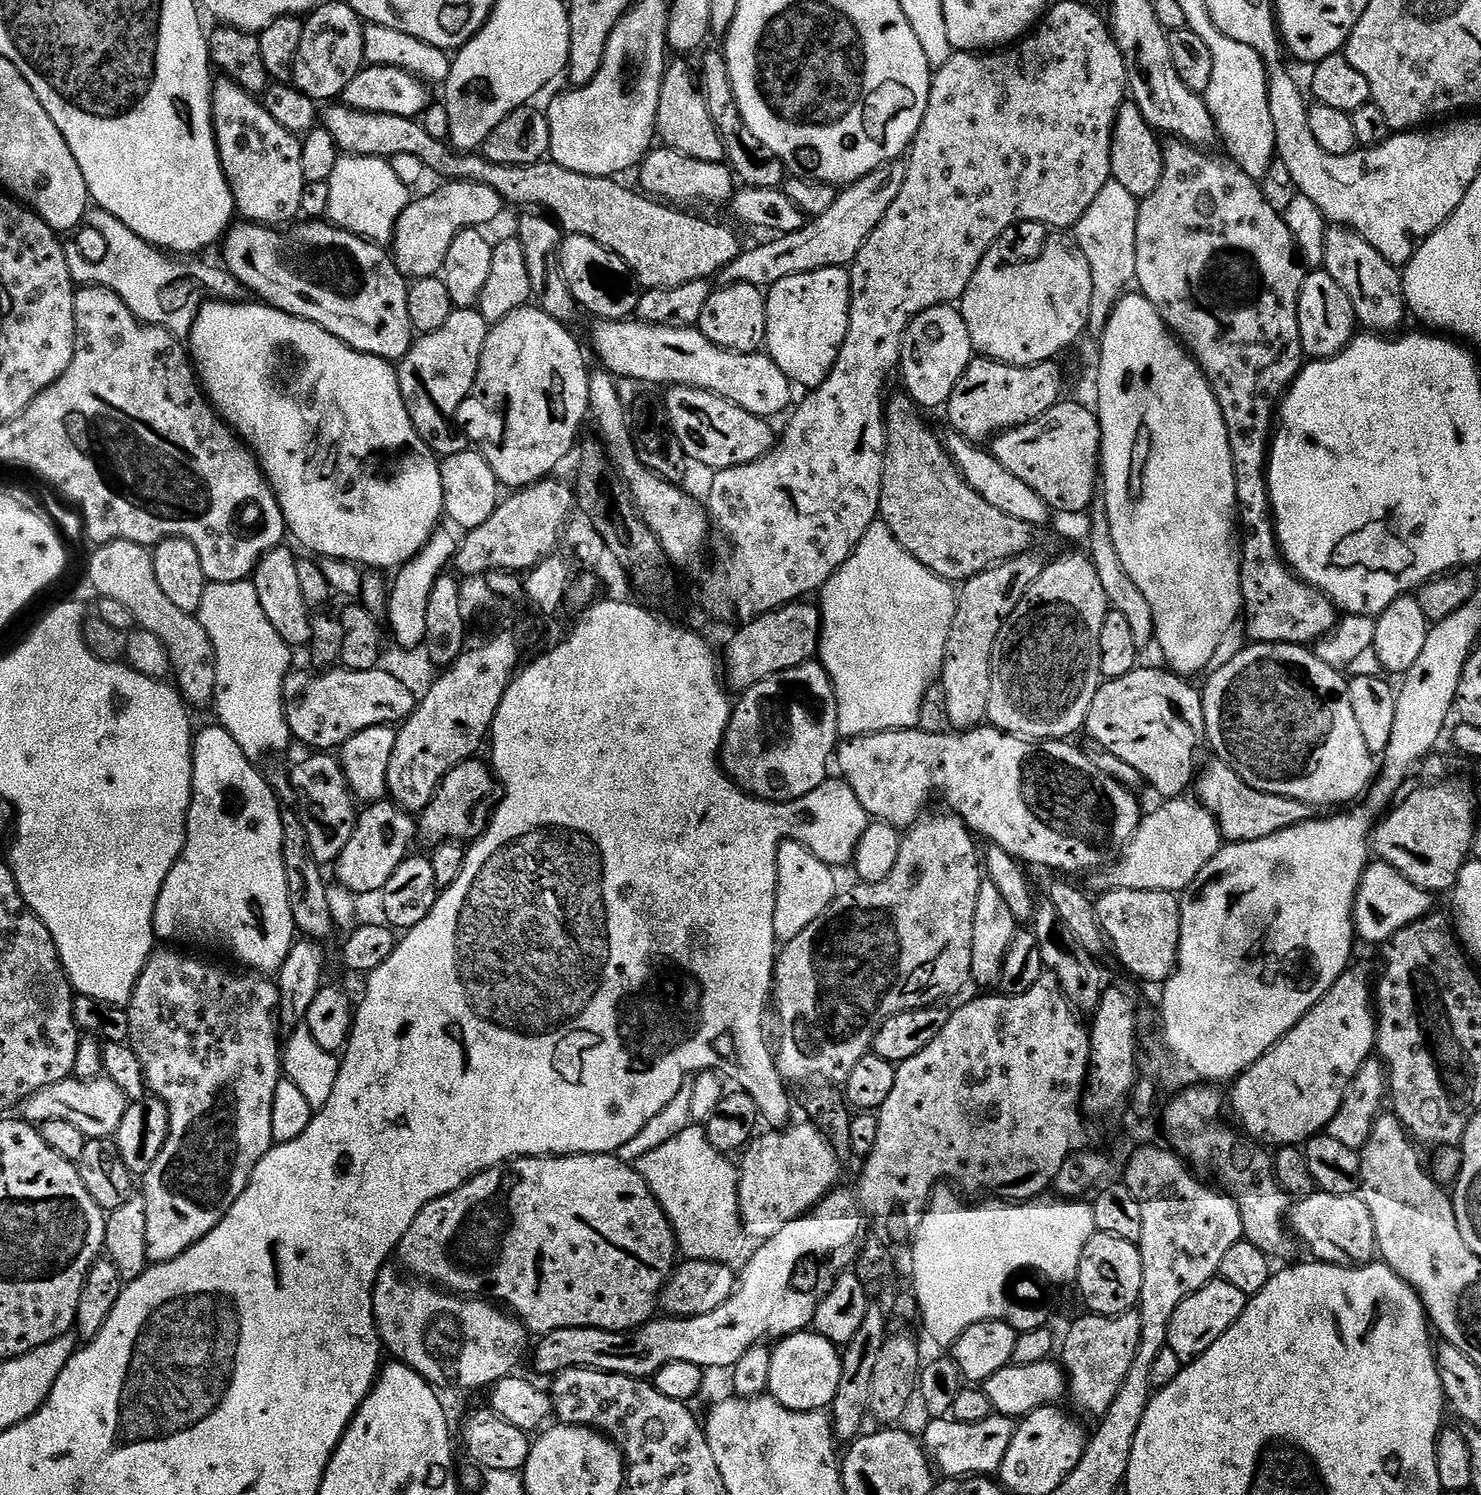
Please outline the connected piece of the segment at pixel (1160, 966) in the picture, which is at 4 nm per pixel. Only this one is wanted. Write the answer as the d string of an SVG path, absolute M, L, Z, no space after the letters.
M1110 888L1099 893L1094 900L1096 921L1104 931L1104 939L1110 945L1110 952L1120 959L1120 964L1132 976L1145 980L1148 984L1163 985L1176 971L1176 959L1180 953L1180 901L1175 892L1159 892L1158 890L1126 890Z

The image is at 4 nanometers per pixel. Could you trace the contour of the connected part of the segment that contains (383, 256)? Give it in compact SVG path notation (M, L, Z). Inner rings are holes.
M312 220L309 224L296 222L283 230L266 224L233 223L222 241L223 267L231 276L238 278L241 286L251 295L252 292L256 295L253 297L259 298L268 307L322 326L322 330L334 334L334 338L355 352L399 362L410 350L414 339L410 310L406 310L409 281L381 245L371 244L331 222L321 220Z

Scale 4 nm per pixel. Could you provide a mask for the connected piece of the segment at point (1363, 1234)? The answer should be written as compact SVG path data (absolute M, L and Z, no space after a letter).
M1319 1190L1311 1196L1301 1196L1291 1205L1286 1216L1290 1231L1301 1245L1308 1247L1309 1257L1322 1264L1337 1264L1343 1268L1360 1268L1377 1259L1374 1218L1366 1210L1359 1194L1330 1194Z

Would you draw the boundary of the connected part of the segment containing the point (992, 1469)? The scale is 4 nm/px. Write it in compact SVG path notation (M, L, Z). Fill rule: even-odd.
M993 1414L982 1422L963 1424L951 1418L936 1418L931 1421L932 1425L922 1435L922 1447L928 1454L929 1460L937 1469L944 1471L943 1475L948 1478L963 1478L966 1476L988 1476L999 1473L1002 1466L1002 1458L1006 1458L1006 1450L1010 1450L1010 1438L1014 1438L1016 1424L1013 1417Z

